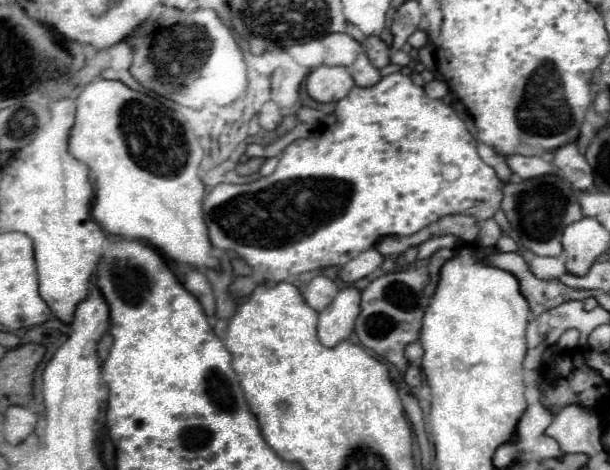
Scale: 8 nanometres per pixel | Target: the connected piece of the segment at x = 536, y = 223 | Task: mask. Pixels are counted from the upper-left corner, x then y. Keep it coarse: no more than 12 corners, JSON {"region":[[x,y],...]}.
{"region":[[557,175],[523,181],[515,197],[521,245],[557,257],[581,219]]}

